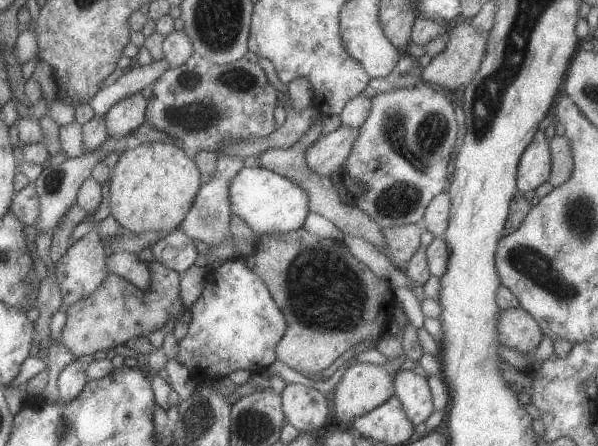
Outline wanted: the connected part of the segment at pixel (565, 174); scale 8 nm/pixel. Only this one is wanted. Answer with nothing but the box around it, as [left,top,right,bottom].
[550,136,574,188]

